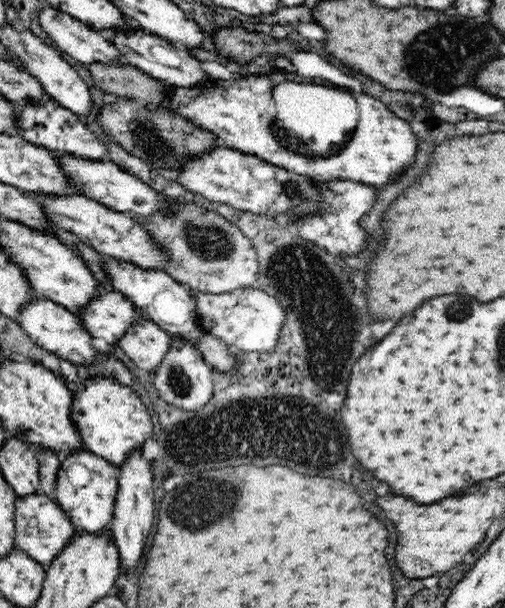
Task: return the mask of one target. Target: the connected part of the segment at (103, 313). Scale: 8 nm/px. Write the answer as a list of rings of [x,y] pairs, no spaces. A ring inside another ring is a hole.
[[[111,291],[98,294],[77,314],[82,327],[92,337],[102,338],[113,347],[123,338],[130,326],[138,322],[140,312],[123,294]]]

